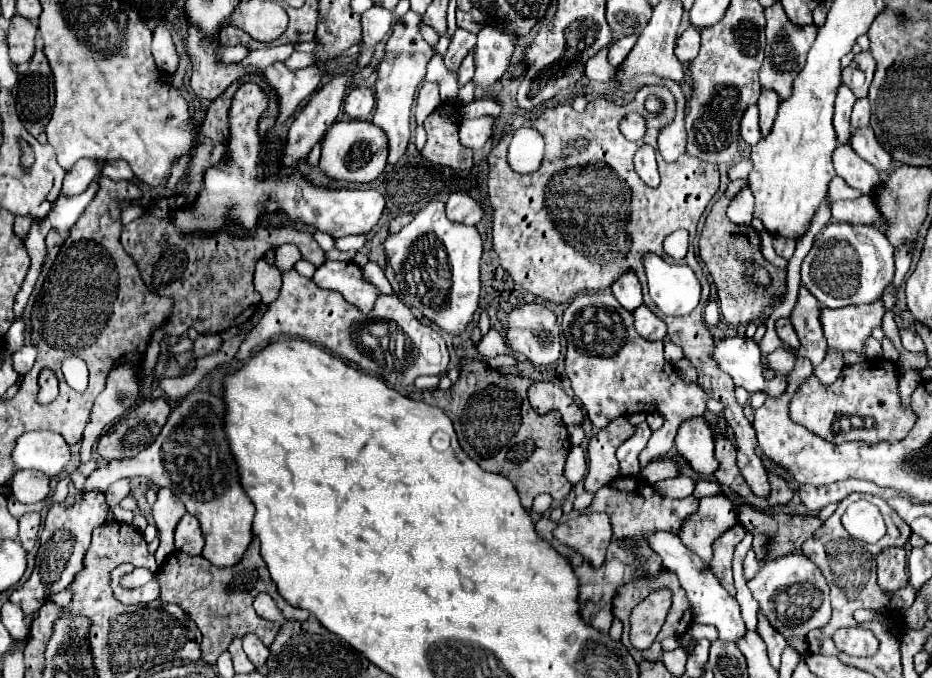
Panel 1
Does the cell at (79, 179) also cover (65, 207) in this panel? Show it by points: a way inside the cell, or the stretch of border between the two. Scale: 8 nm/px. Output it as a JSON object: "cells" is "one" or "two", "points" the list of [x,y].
{"cells":"two","points":[[60,195],[71,197],[82,194],[89,187],[91,180],[93,180],[93,178],[96,175],[100,175]]}

